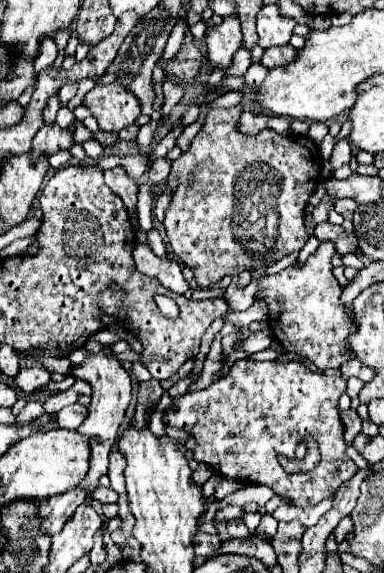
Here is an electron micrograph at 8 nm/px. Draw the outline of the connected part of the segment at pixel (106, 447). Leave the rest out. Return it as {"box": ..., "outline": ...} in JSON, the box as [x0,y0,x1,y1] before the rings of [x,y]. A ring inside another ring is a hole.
{"box":[69,345,131,495],"outline":[[[103,345],[103,349],[99,353],[89,353],[87,351],[87,359],[79,365],[73,365],[69,371],[71,377],[75,379],[83,379],[93,387],[93,399],[89,403],[89,415],[83,421],[83,425],[79,427],[79,433],[87,435],[91,439],[91,467],[87,477],[83,479],[83,483],[79,487],[87,489],[87,493],[91,495],[91,491],[99,485],[99,477],[107,473],[107,463],[109,463],[109,451],[113,447],[113,443],[117,441],[119,435],[119,427],[123,421],[123,415],[129,407],[131,401],[131,379],[127,369],[121,365],[121,361],[115,357],[113,347],[111,345]]]}

